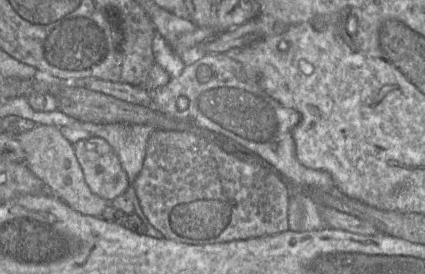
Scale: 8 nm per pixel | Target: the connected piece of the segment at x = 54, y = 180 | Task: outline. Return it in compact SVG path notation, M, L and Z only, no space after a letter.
M38 125L34 129L18 135L17 139L25 151L26 165L44 182L49 194L56 196L71 209L86 216L100 218L104 209L111 205L111 202L90 190L76 158L74 146L61 134L60 128Z

